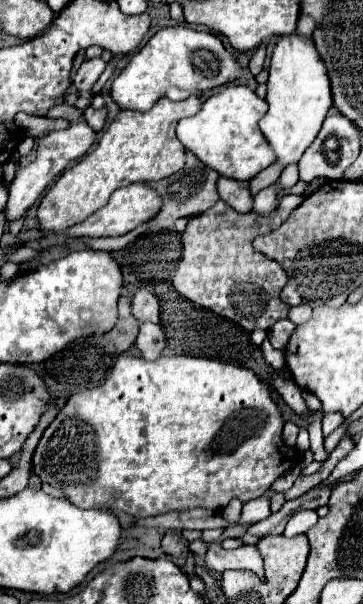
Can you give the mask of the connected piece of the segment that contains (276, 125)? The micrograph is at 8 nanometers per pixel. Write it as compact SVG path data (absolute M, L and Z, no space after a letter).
M286 34L278 38L272 60L270 60L270 78L266 102L270 110L260 120L260 130L276 152L276 160L284 166L298 162L304 150L318 136L320 126L332 108L332 84L328 78L328 68L320 58L314 40L300 34Z

